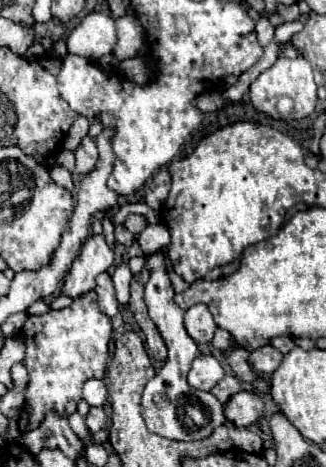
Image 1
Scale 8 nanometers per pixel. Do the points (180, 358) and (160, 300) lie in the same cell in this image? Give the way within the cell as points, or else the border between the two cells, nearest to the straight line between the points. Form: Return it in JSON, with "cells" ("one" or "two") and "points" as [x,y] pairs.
{"cells":"one","points":[[182,357],[170,317]]}

